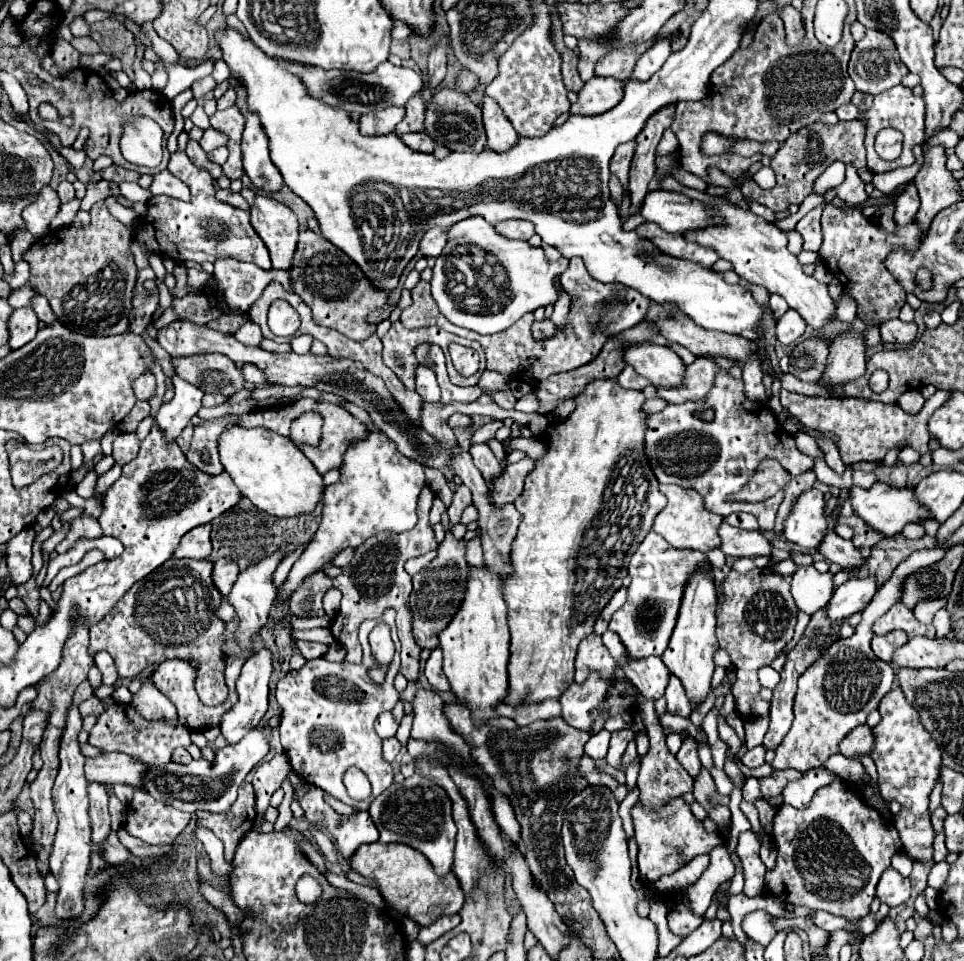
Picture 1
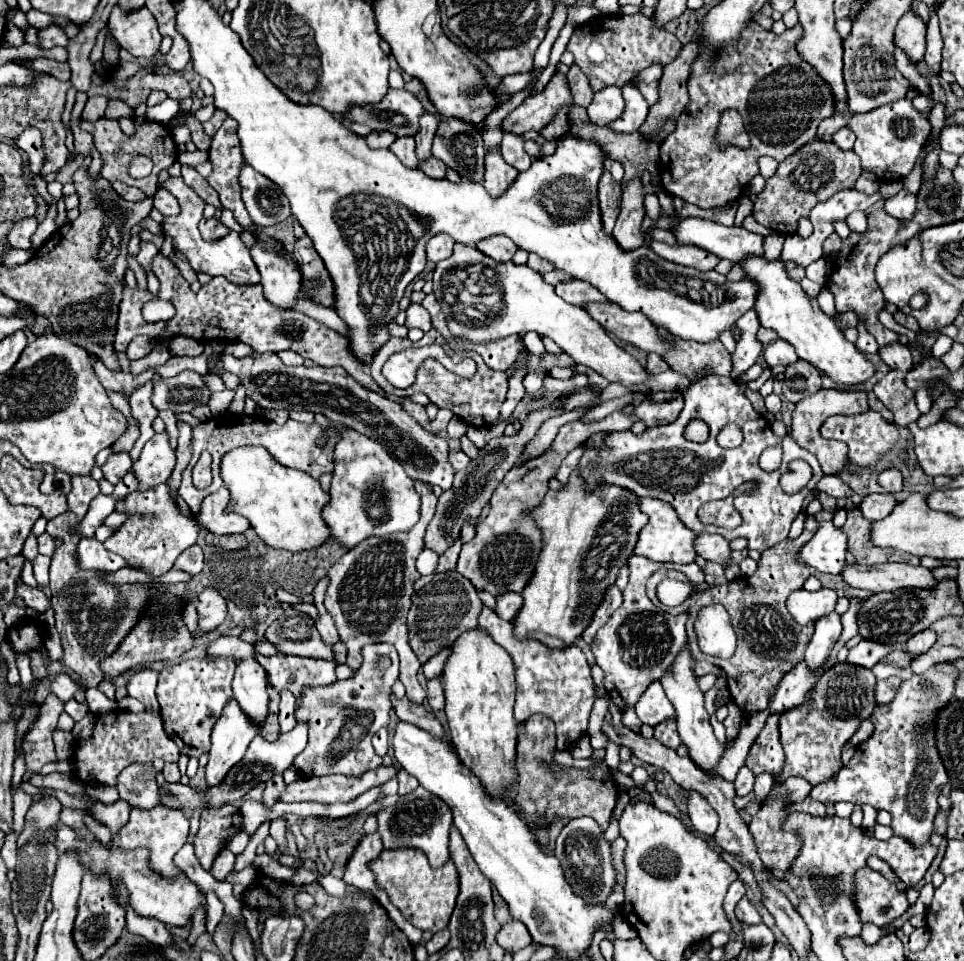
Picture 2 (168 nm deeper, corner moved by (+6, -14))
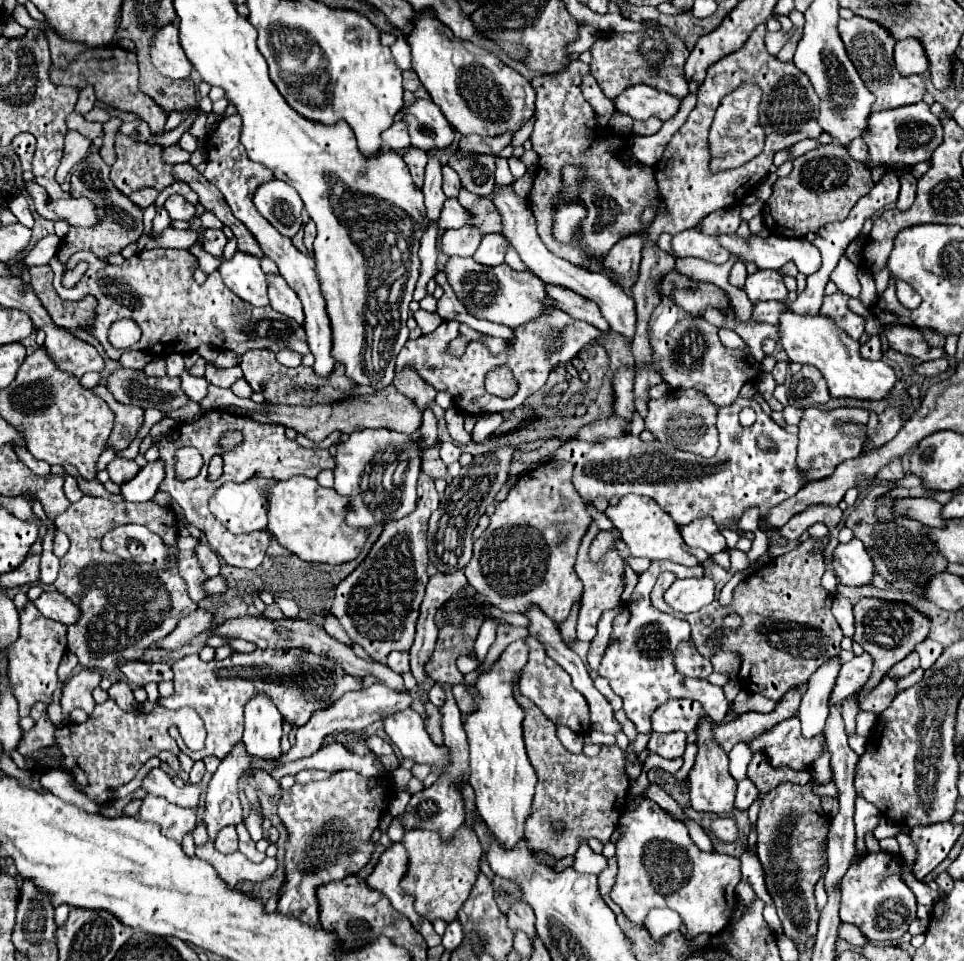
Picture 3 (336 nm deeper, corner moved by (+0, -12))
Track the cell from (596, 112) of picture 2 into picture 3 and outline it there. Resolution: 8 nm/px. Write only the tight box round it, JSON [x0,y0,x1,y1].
[614,84,680,122]

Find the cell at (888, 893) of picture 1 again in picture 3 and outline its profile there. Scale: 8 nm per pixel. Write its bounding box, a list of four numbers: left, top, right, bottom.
[840,851,916,942]

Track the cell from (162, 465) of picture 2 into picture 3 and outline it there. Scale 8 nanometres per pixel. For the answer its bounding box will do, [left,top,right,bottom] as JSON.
[120,462,164,502]

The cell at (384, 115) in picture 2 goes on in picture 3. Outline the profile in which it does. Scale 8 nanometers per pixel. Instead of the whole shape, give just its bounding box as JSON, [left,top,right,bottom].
[404,100,456,152]

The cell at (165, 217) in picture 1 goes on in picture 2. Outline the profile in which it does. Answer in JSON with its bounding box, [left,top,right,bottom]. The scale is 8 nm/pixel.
[162,176,260,284]

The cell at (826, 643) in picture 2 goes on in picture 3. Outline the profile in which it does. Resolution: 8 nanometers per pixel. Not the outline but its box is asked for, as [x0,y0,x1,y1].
[798,658,840,738]

